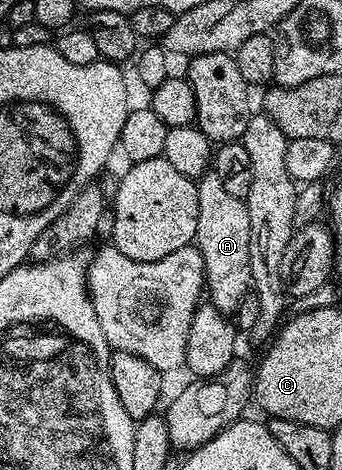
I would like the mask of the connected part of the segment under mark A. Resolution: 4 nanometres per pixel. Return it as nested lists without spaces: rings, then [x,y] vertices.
[[[210,171],[196,181],[196,190],[198,191],[198,227],[194,244],[202,255],[206,297],[218,312],[235,315],[252,287],[250,279],[250,211],[245,198],[227,193],[222,188],[218,175],[214,175]]]

